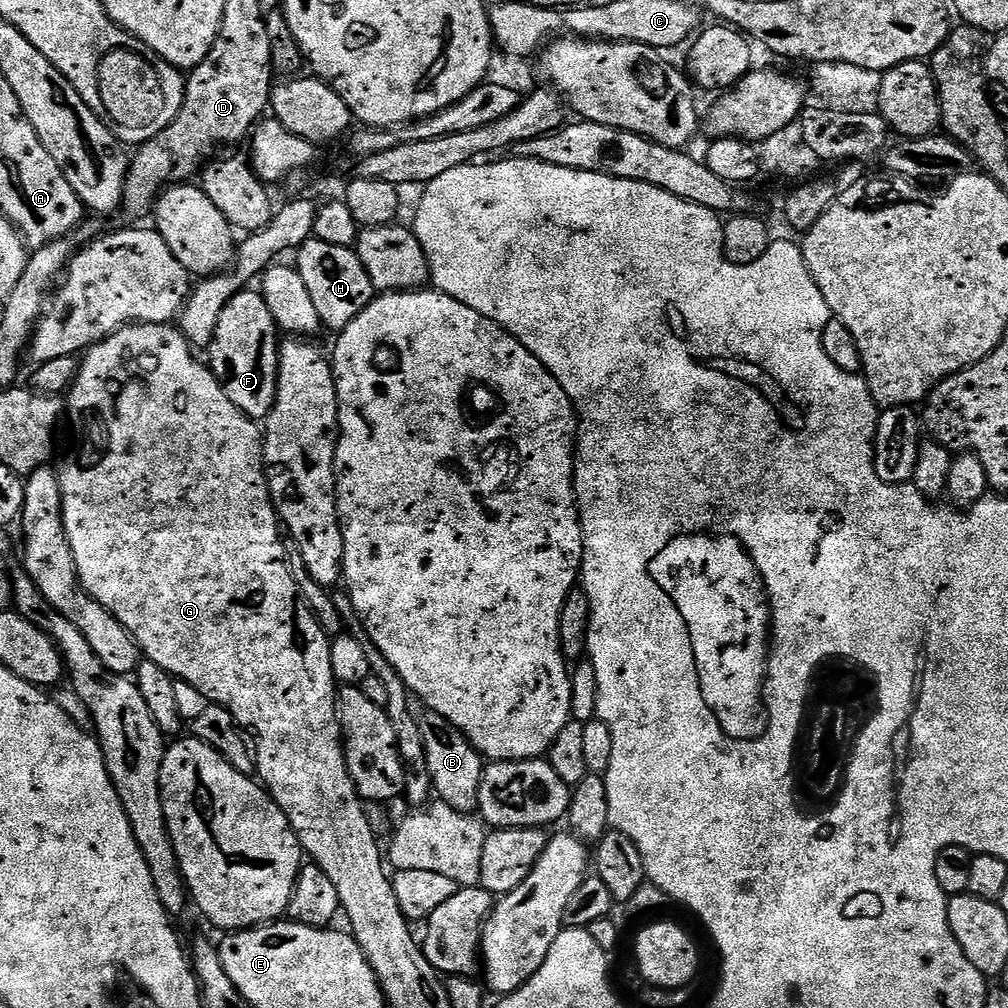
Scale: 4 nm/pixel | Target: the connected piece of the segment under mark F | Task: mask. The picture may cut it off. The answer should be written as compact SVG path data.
M245 290L230 298L226 310L222 310L222 318L218 318L218 330L214 330L210 345L210 367L226 390L226 398L230 398L238 410L257 422L270 414L276 401L280 365L280 344L276 336L278 329L264 297L259 291Z

